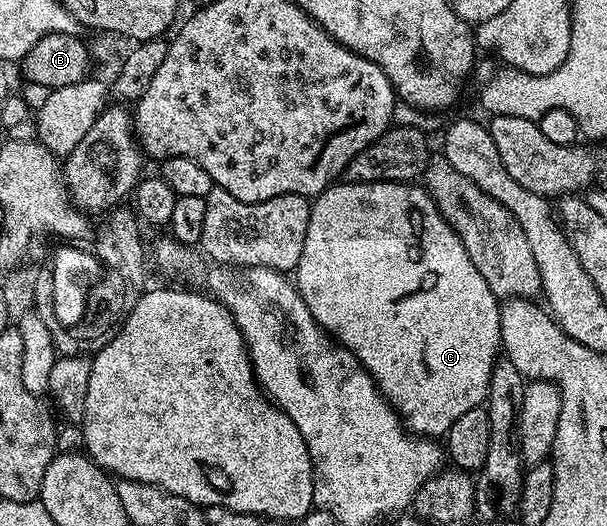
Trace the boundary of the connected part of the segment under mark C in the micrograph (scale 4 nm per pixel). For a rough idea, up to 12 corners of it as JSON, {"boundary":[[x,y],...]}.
{"boundary":[[334,183],[295,284],[408,432],[486,404],[499,298],[420,184]]}

